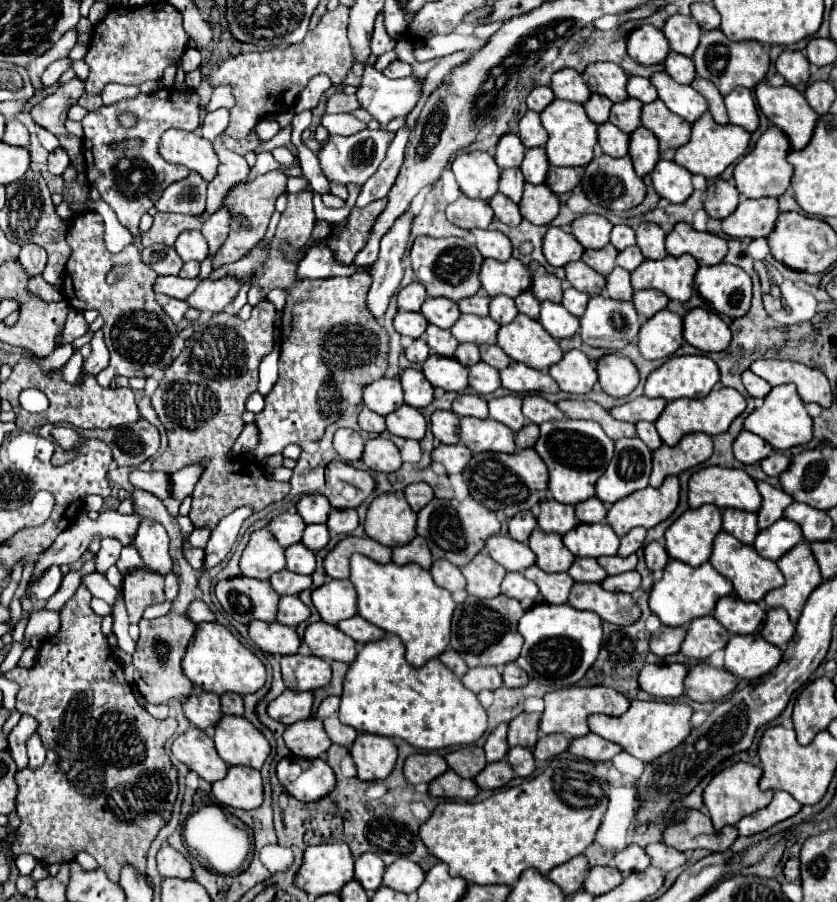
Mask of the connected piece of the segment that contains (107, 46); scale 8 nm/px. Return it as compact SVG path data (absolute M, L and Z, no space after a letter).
M167 1L147 3L141 7L111 7L107 17L101 19L91 33L91 45L83 61L89 65L89 79L85 83L85 91L99 95L107 83L123 83L123 85L141 85L143 81L159 81L163 77L165 67L175 65L177 57L183 55L189 35L183 29L181 13Z

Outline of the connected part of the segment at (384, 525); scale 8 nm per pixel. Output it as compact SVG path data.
M383 493L373 499L367 509L365 533L387 547L407 545L415 537L417 513L409 507L405 497Z

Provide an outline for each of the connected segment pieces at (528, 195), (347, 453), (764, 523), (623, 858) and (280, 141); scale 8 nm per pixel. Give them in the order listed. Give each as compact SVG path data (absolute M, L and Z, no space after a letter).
M525 183L523 199L519 203L523 219L527 219L533 225L549 225L557 213L559 213L559 197L551 193L551 189L541 183L541 185L531 185Z
M339 429L333 437L333 445L335 445L335 451L345 459L345 461L359 461L361 455L363 455L363 437L353 431L353 429Z
M759 481L757 487L759 487L759 493L763 497L763 505L757 513L759 515L759 527L767 529L783 517L783 511L793 503L793 499L783 489L775 489L769 483Z
M633 843L633 845L625 847L623 851L615 853L613 863L615 863L615 867L617 867L623 875L627 875L627 873L633 873L633 871L643 871L643 869L647 869L649 863L651 863L651 859L647 857L647 853L645 853L643 847L639 847L639 845Z
M289 124L287 127L280 129L277 135L263 143L262 145L258 146L254 149L254 152L256 154L259 154L261 152L271 152L272 149L278 146L285 146L291 151L291 124Z

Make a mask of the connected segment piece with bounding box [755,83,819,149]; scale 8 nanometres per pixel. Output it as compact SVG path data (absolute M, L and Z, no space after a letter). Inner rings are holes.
M761 83L761 85L757 85L755 95L757 95L757 103L759 103L761 111L767 115L767 119L771 123L775 123L789 137L791 147L793 149L805 149L807 143L811 141L813 131L815 131L815 125L819 121L819 115L809 107L807 99L795 87L791 87L791 85L767 87L765 83Z

